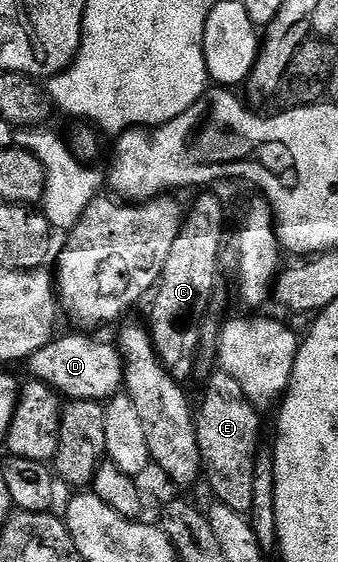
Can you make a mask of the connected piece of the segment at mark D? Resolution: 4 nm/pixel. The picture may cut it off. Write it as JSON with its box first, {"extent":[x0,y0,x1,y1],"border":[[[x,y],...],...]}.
{"extent":[25,333,123,403],"border":[[[87,333],[63,335],[41,345],[25,361],[25,367],[32,380],[44,383],[55,390],[56,395],[70,401],[93,401],[103,403],[120,394],[123,387],[123,356],[114,342],[102,343]]]}

